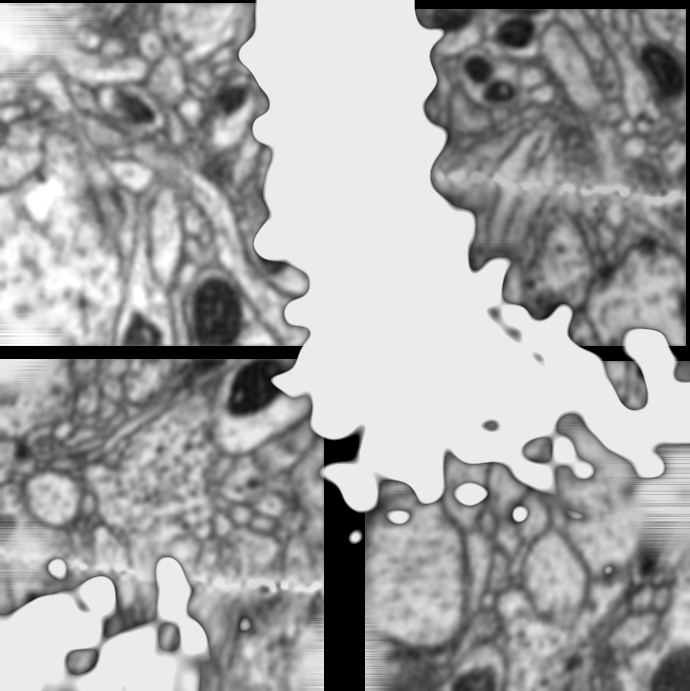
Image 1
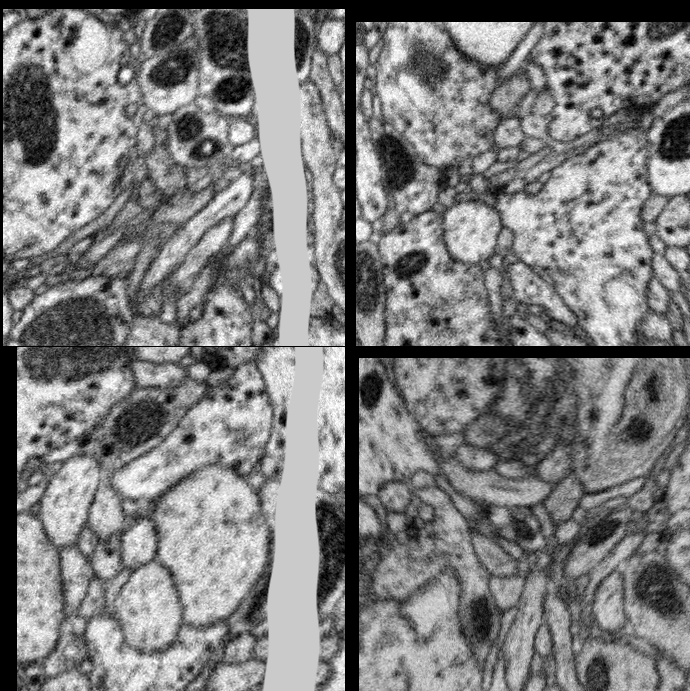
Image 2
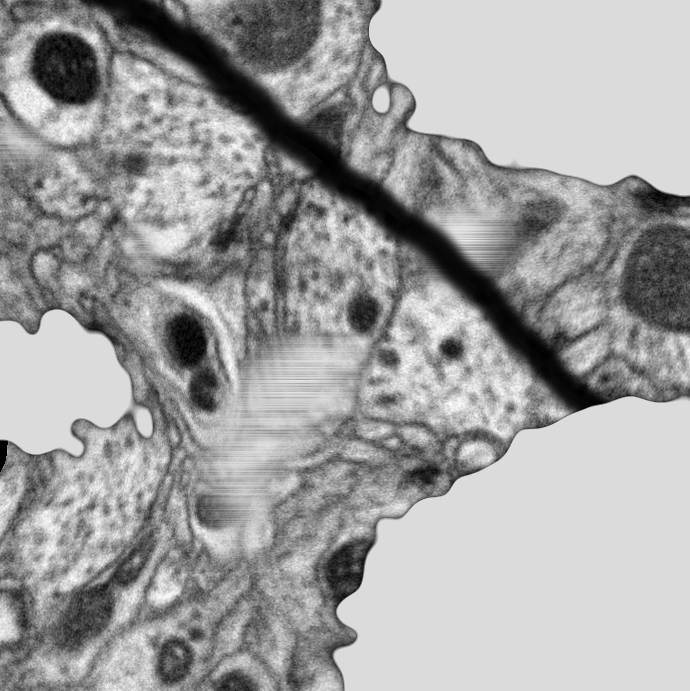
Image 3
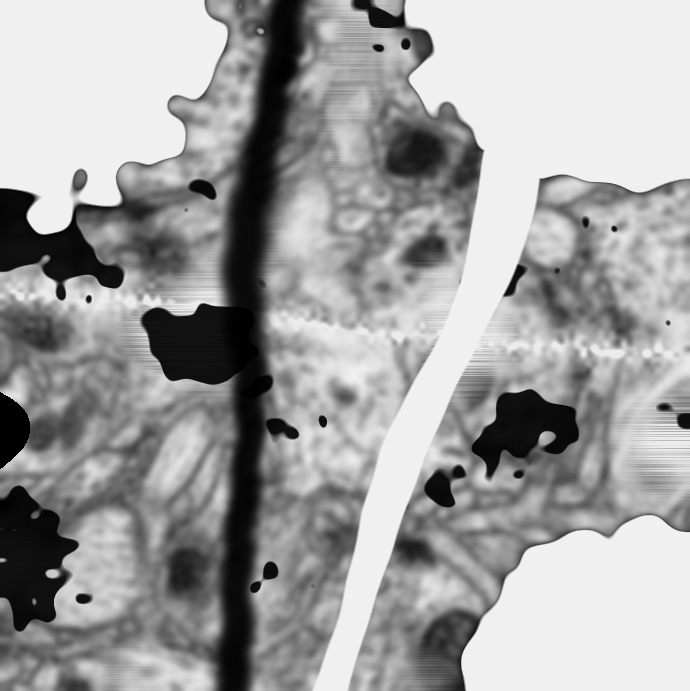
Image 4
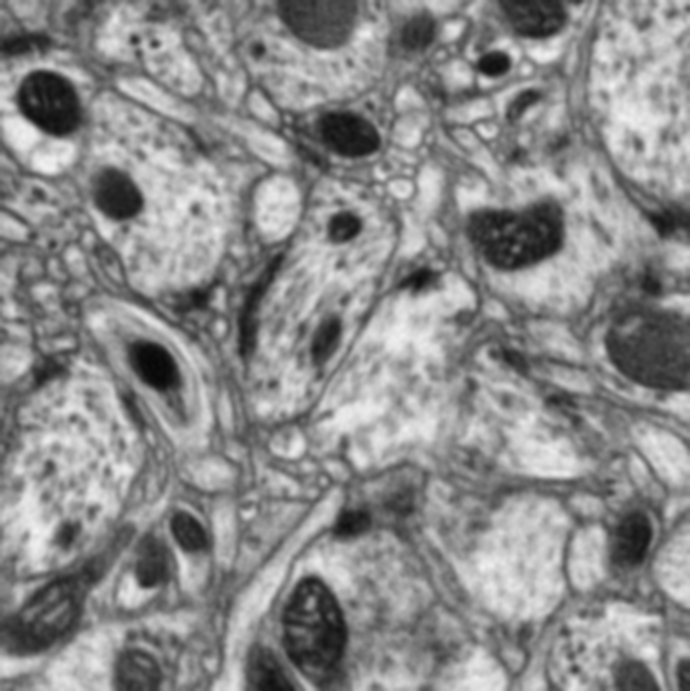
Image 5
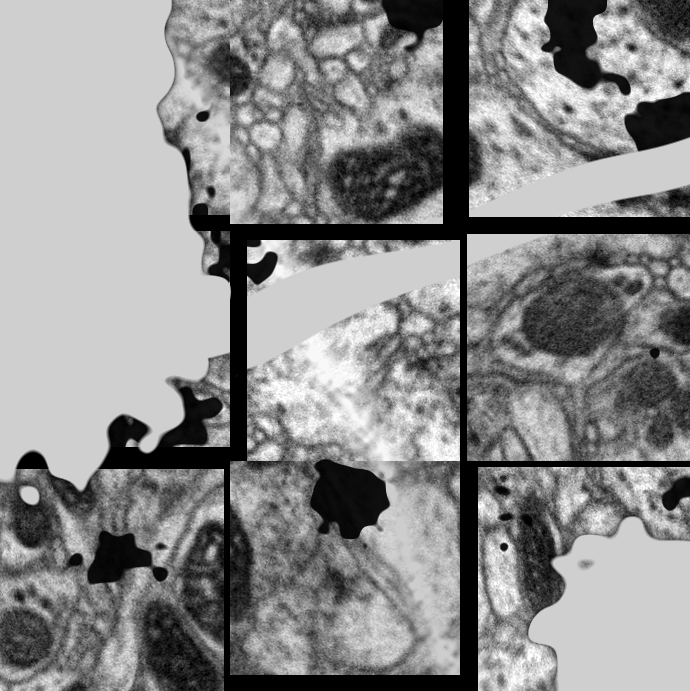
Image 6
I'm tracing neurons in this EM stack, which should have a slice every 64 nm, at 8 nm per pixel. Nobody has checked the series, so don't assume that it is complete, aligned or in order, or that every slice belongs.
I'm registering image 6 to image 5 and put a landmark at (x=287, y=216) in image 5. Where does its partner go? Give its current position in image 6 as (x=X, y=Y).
(x=176, y=108)

